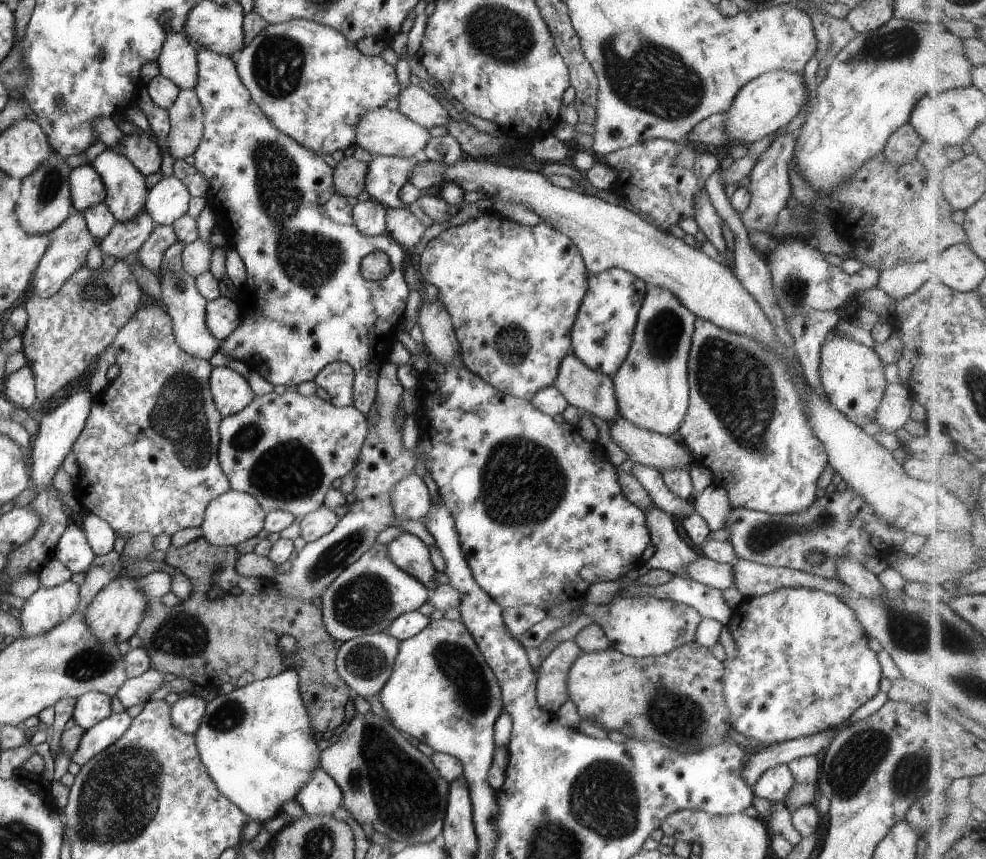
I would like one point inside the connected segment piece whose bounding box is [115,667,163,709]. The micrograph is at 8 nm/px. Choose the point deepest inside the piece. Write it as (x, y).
(134, 690)

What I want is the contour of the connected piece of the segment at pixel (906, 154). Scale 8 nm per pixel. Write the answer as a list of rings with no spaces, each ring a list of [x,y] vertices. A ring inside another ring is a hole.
[[[907,122],[898,126],[885,141],[883,156],[891,162],[903,164],[914,158],[918,146],[923,144],[922,138]]]

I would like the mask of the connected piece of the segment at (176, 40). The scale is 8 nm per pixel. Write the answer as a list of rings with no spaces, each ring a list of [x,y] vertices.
[[[183,32],[166,34],[156,58],[159,74],[175,83],[179,89],[192,89],[197,82],[196,50]]]

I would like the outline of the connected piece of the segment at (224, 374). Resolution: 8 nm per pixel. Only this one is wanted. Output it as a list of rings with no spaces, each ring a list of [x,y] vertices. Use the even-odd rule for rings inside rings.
[[[212,367],[208,385],[215,408],[222,417],[235,414],[254,397],[247,380],[229,367]]]

